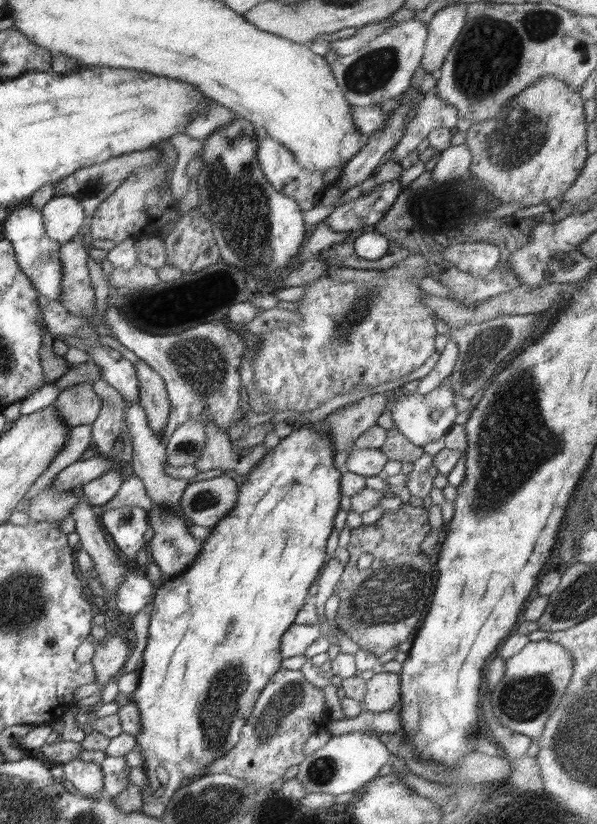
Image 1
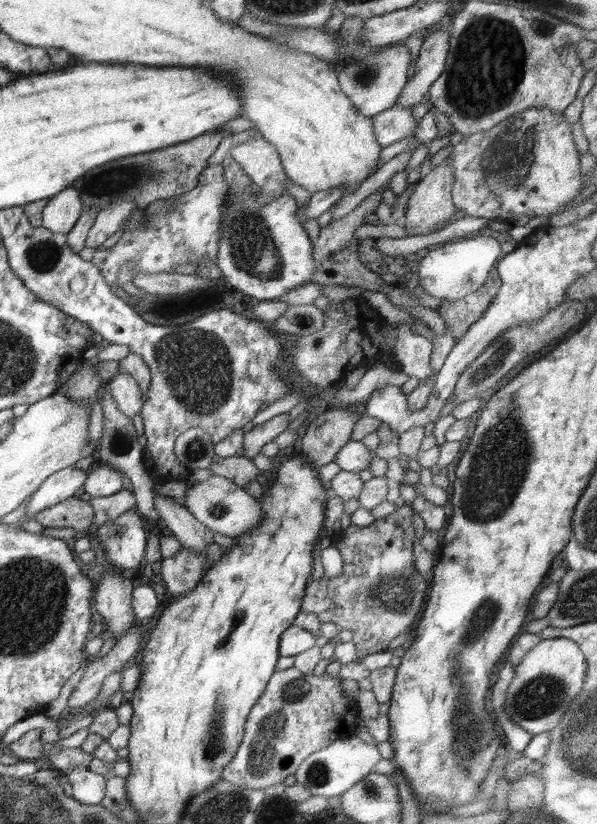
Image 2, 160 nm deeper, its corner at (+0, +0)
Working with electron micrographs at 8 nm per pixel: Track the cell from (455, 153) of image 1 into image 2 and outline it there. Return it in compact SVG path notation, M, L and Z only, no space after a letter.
M448 158L417 183L400 222L408 229L410 237L434 232L440 223L448 221L457 211L452 203L454 173Z

